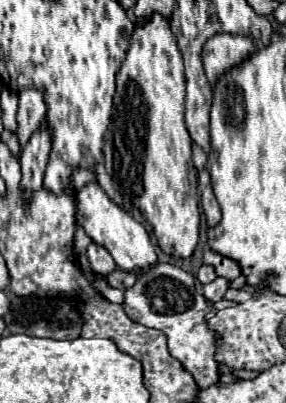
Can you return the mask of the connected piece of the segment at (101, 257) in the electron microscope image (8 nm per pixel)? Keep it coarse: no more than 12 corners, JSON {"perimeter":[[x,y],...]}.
{"perimeter":[[89,244],[87,258],[93,272],[109,276],[115,270],[111,254]]}

